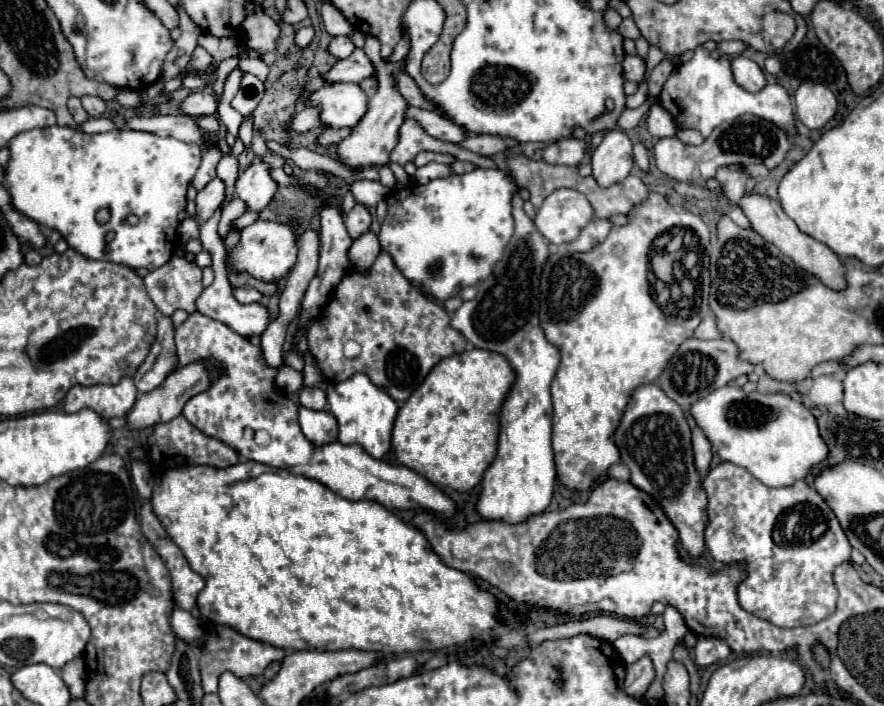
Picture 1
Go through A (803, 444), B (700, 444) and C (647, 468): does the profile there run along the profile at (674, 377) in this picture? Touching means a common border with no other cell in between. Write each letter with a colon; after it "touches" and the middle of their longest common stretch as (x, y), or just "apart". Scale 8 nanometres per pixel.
A: touches (710, 393)
B: apart
C: touches (669, 397)

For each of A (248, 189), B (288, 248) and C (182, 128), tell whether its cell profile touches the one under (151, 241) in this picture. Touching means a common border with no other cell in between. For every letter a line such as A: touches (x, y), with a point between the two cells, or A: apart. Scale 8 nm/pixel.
A: apart
B: apart
C: touches (163, 136)

